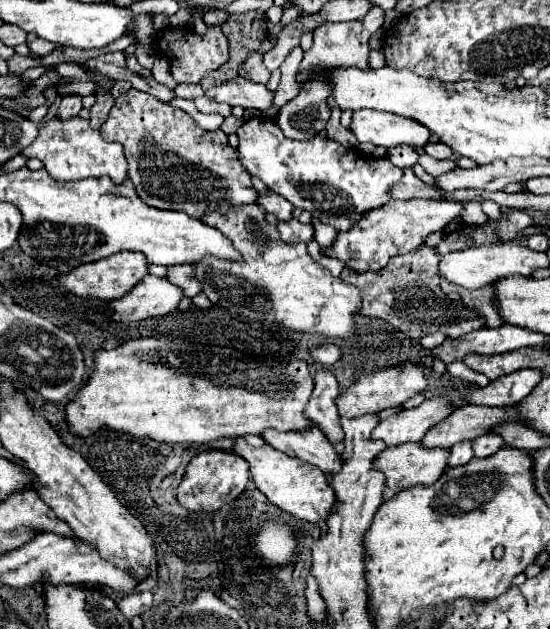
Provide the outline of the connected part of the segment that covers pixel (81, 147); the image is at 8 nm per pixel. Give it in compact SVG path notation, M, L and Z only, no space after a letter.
M55 116L39 128L37 138L29 148L21 152L25 158L39 158L47 172L57 180L79 180L87 176L111 176L115 184L121 184L127 176L127 162L123 156L123 146L117 142L107 142L99 136L97 130L89 126L89 120L81 116L73 116L69 120L61 120Z

